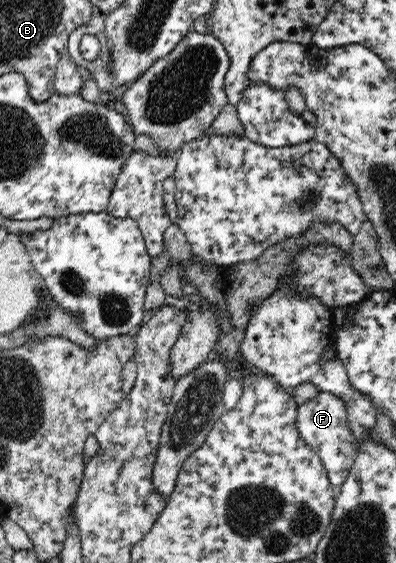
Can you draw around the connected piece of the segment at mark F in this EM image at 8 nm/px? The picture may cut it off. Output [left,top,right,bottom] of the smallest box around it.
[296,391,356,489]

